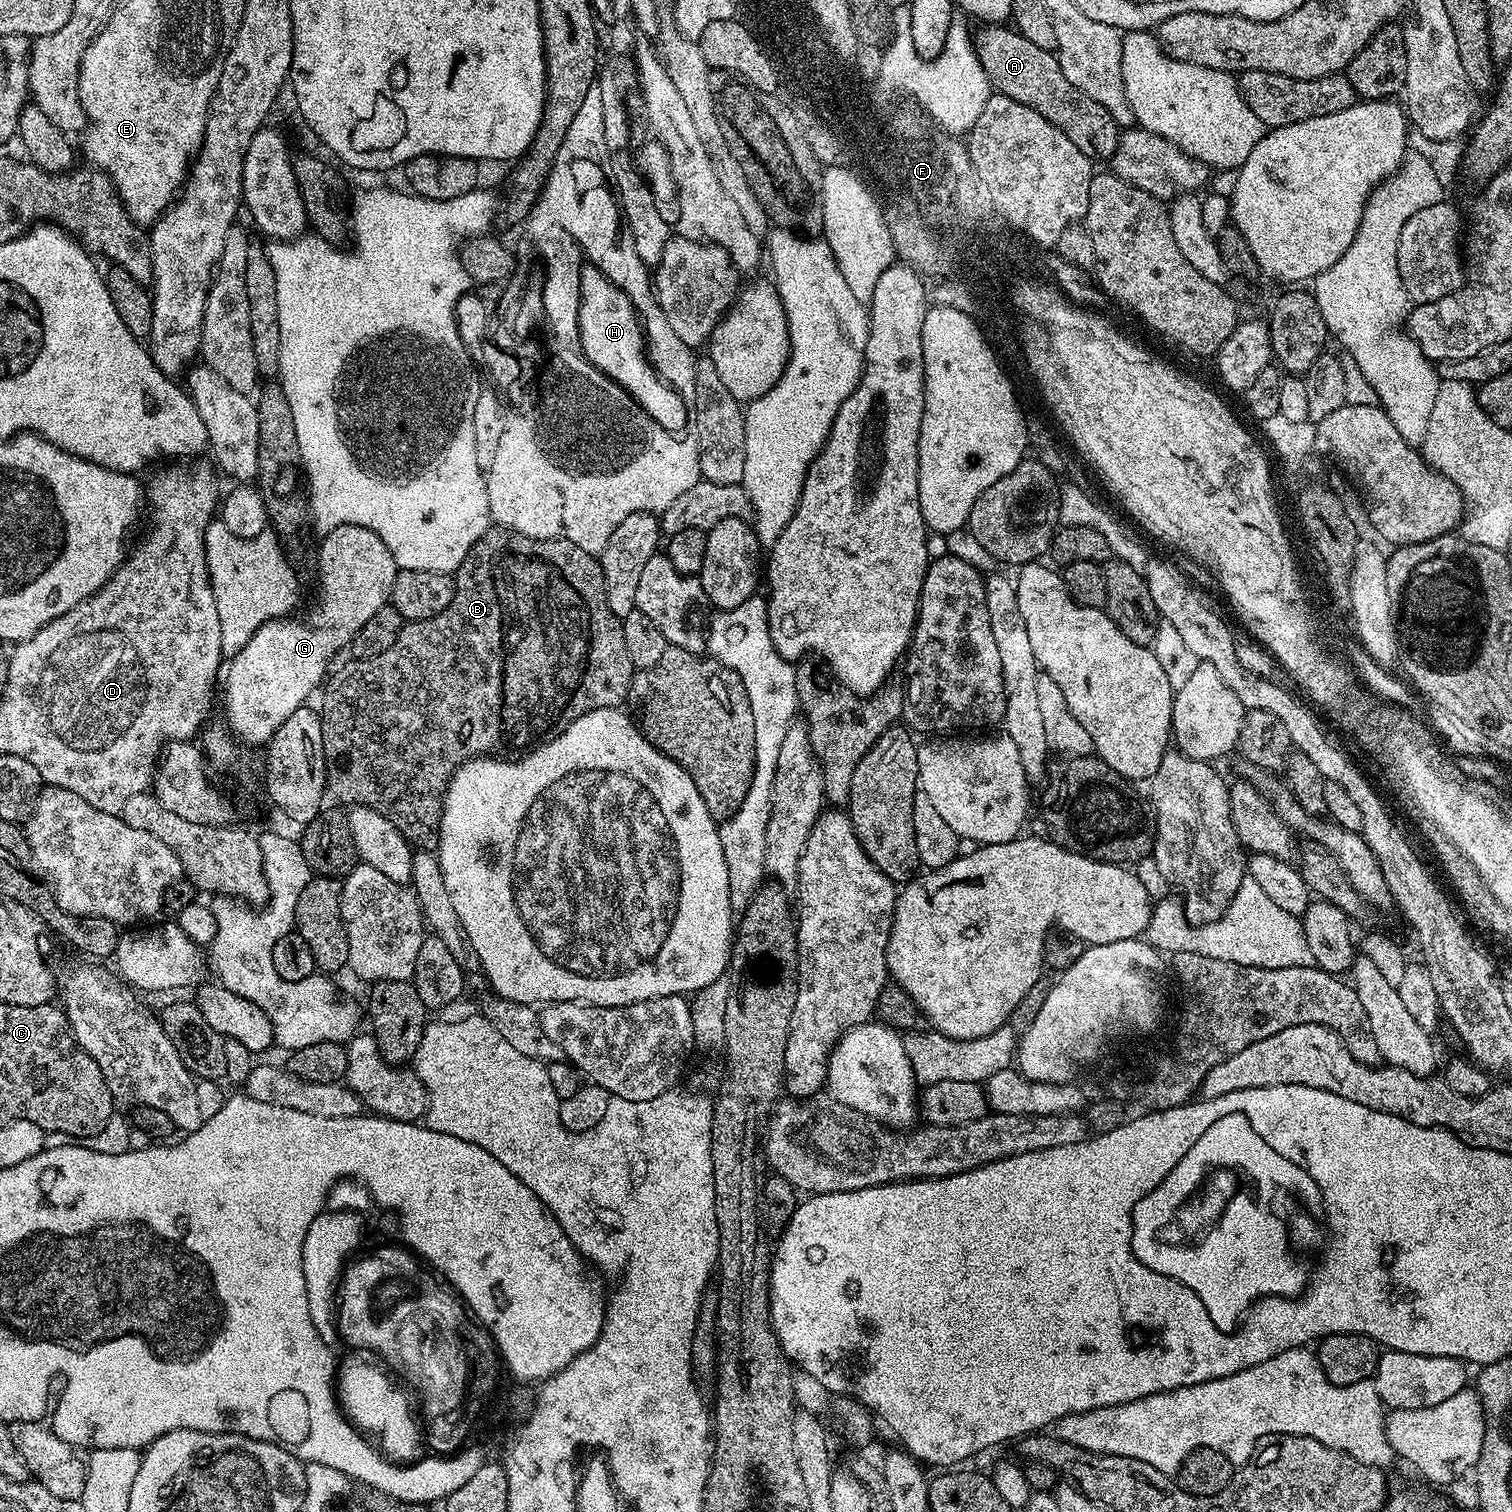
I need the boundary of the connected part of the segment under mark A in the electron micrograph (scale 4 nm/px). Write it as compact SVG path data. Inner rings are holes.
M984 26L981 29L974 36L977 58L985 68L991 87L999 95L1014 98L1022 102L1022 106L1030 106L1030 110L1038 110L1038 114L1058 126L1058 130L1062 130L1066 138L1082 150L1082 154L1090 158L1111 158L1115 154L1118 137L1115 118L1106 106L1102 106L1102 102L1094 102L1090 94L1082 94L1082 90L1078 90L1078 86L1062 74L1055 51L1034 46L1030 38L1012 26Z

